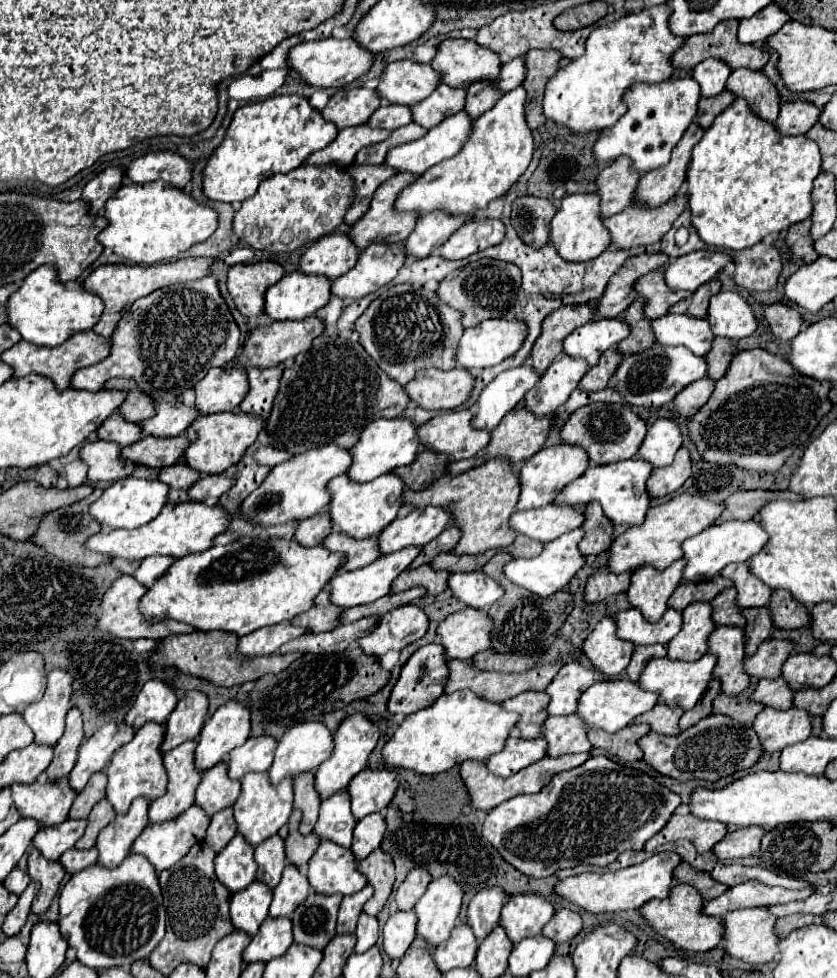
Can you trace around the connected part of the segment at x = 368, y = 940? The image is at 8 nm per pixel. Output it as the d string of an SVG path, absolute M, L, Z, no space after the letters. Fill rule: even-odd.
M361 912L359 916L359 922L357 922L357 946L355 946L355 952L363 952L363 950L369 950L377 938L379 938L379 926L377 926L377 918L371 916L371 914L365 914ZM359 924L361 924L361 944L359 944Z

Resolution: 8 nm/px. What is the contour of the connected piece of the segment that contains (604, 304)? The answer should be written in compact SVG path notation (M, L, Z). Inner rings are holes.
M639 254L639 256L631 256L623 268L611 276L607 288L605 288L605 294L603 298L599 300L599 306L597 306L597 312L603 316L603 318L615 318L615 316L621 316L627 306L637 298L635 294L635 282L651 272L651 270L657 270L661 264L669 262L669 256L665 254Z

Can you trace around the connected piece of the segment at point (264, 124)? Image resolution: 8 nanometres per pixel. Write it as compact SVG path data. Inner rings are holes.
M281 94L263 102L241 106L221 146L211 154L203 170L203 192L209 200L243 202L253 196L265 178L299 168L313 152L337 138L337 126L323 120L305 96Z

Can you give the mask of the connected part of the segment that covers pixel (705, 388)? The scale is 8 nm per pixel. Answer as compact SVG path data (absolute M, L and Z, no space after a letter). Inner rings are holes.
M703 378L691 386L687 386L687 390L683 390L683 394L679 394L675 398L675 404L673 404L673 412L677 412L679 416L693 416L701 406L707 404L711 392L715 388L715 380L711 378Z

